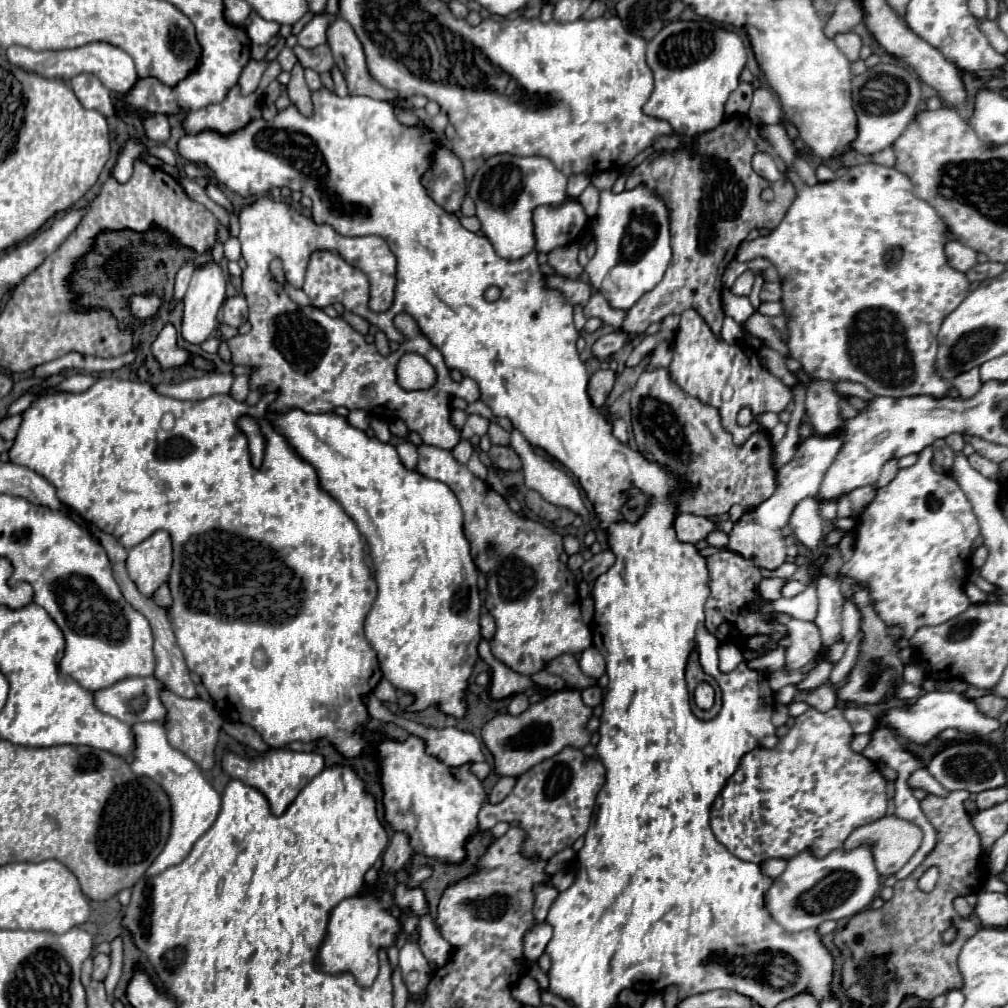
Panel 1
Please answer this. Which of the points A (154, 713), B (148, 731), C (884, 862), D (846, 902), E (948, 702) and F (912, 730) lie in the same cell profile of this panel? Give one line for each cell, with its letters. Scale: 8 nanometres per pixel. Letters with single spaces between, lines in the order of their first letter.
A
B
C
D
E F

